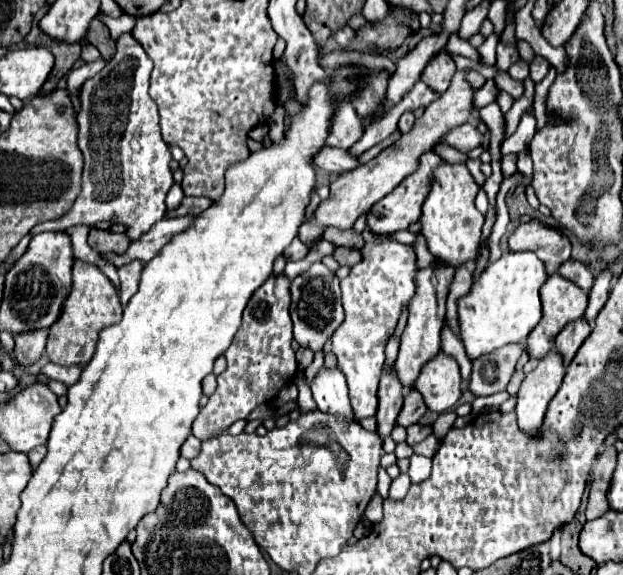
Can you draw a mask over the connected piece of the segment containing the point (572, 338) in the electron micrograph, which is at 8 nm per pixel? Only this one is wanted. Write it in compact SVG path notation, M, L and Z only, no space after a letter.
M575 321L571 325L567 325L555 339L555 349L557 353L563 357L563 365L569 365L575 357L575 353L579 351L579 347L583 345L583 341L589 337L591 333L591 325L587 321Z

